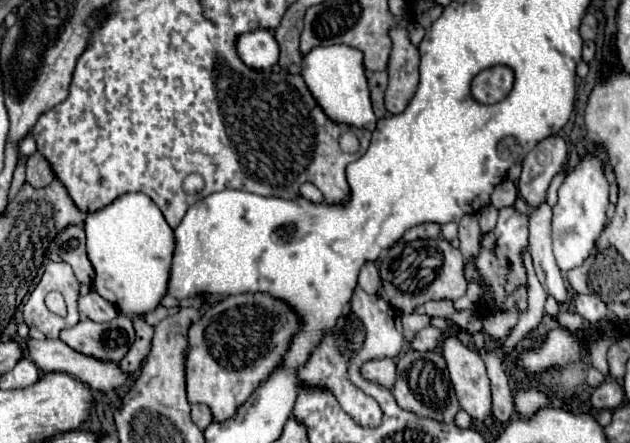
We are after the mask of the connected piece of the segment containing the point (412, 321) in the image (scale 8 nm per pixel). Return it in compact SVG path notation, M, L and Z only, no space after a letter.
M407 314L401 320L403 320L403 336L407 342L411 342L419 330L431 324L431 316L427 314Z

